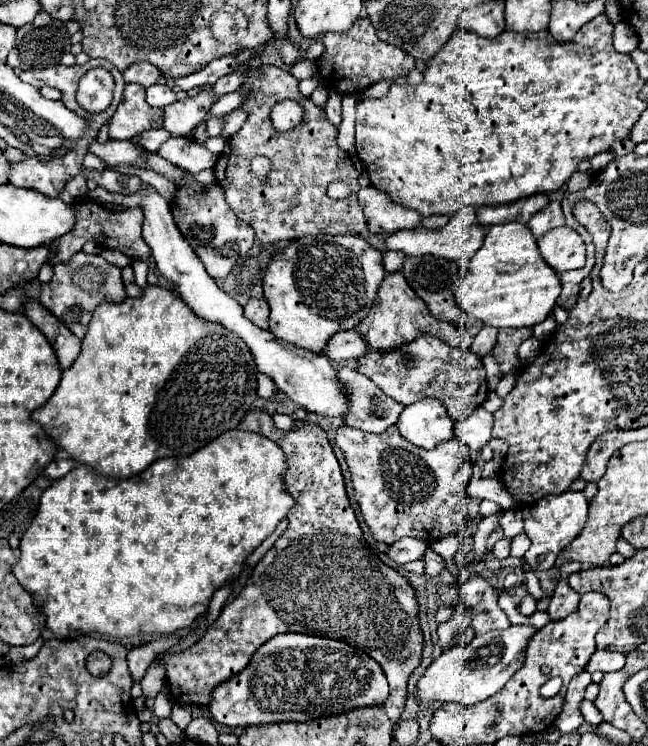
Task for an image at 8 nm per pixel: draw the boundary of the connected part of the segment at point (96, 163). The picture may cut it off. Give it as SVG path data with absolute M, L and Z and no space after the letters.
M89 152L84 157L83 166L98 172L102 172L107 168L107 165L99 157Z

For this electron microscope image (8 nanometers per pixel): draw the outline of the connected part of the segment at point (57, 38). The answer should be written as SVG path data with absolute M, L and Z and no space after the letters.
M39 12L33 24L17 28L17 44L9 52L11 68L31 70L57 66L61 56L71 50L71 34L61 20L53 20L47 12Z

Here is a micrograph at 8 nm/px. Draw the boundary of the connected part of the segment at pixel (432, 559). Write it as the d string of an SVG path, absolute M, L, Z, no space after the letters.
M431 548L425 550L425 554L423 554L421 560L425 560L425 574L427 574L427 576L437 576L441 573L441 570L445 568L443 558L441 558L439 554L435 554Z

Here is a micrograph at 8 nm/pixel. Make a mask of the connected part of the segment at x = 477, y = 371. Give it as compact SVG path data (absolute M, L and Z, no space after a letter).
M419 336L391 352L367 352L357 358L357 370L369 376L385 394L403 406L427 396L437 398L447 408L447 416L455 422L471 416L471 412L481 406L489 394L481 358L471 350L451 348L433 336Z

